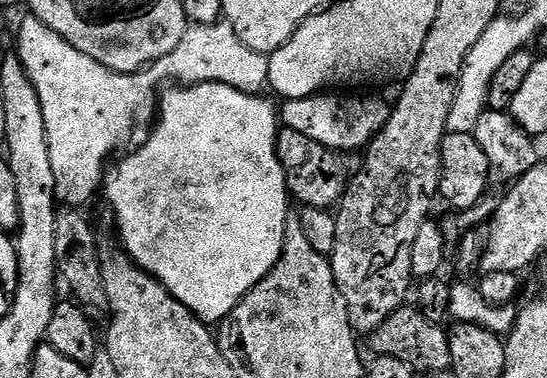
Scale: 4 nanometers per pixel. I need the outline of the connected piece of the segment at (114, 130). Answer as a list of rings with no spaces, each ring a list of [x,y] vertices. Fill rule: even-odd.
[[[27,16],[27,19],[19,26],[17,56],[29,80],[33,80],[33,88],[37,90],[37,100],[41,102],[41,116],[45,116],[49,160],[53,160],[53,176],[57,180],[56,199],[71,208],[83,208],[85,207],[83,205],[90,200],[91,170],[101,169],[102,171],[108,165],[107,157],[114,150],[122,151],[124,149],[122,146],[134,136],[138,126],[150,127],[156,121],[157,95],[164,84],[220,82],[246,94],[259,94],[266,91],[269,86],[268,55],[253,52],[253,48],[246,46],[225,20],[204,26],[188,25],[185,36],[181,36],[181,44],[177,44],[177,48],[173,48],[169,56],[161,56],[161,60],[157,60],[152,66],[147,67],[146,70],[140,70],[137,74],[113,72],[97,64],[97,60],[85,56],[85,52],[77,52],[73,44],[61,40],[57,32],[45,28],[45,24],[41,24],[41,20],[33,16]]]

